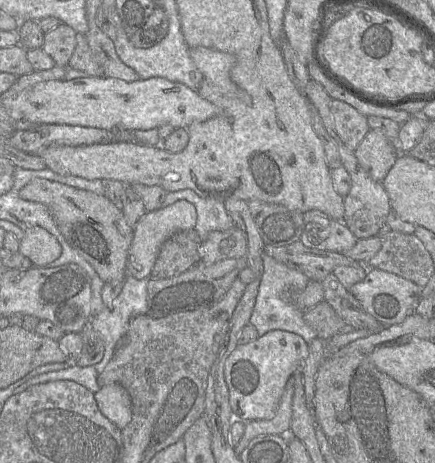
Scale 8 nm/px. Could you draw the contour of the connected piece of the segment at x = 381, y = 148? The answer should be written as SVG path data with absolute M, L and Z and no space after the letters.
M370 129L354 154L369 176L382 183L400 153L380 131Z

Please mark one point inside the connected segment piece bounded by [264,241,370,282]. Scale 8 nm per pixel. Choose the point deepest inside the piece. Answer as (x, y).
(316, 264)

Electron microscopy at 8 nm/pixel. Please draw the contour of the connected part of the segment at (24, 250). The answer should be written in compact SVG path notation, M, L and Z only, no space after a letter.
M34 226L25 231L18 252L30 259L35 267L45 267L60 257L62 247L46 229Z

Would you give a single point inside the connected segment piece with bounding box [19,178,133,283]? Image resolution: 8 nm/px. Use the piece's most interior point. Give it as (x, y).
(93, 225)

